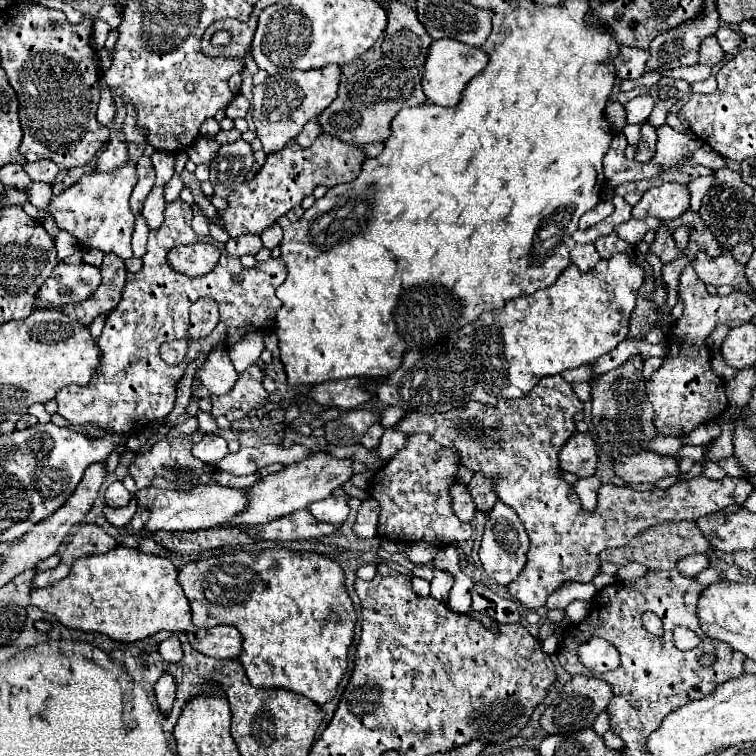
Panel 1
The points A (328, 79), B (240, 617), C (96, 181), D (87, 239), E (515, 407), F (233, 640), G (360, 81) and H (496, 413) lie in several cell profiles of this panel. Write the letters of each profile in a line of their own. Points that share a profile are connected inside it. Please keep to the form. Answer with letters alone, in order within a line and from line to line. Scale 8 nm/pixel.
A
B
C D
E H
F
G

